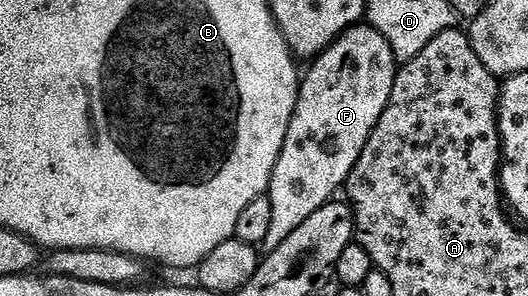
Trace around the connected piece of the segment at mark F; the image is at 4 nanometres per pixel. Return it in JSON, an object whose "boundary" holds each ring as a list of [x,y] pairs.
{"boundary":[[[368,23],[354,25],[342,37],[338,37],[334,45],[326,47],[325,52],[310,65],[313,66],[310,67],[309,74],[300,78],[297,106],[287,127],[283,151],[271,175],[267,196],[271,199],[273,219],[264,244],[266,250],[279,247],[279,243],[283,243],[283,239],[287,239],[287,235],[291,235],[295,227],[307,223],[307,219],[311,219],[315,211],[334,200],[336,193],[333,192],[348,182],[359,155],[363,155],[363,147],[367,147],[367,139],[375,123],[379,123],[391,99],[391,87],[395,87],[399,68],[391,43],[387,43],[387,39]]]}

